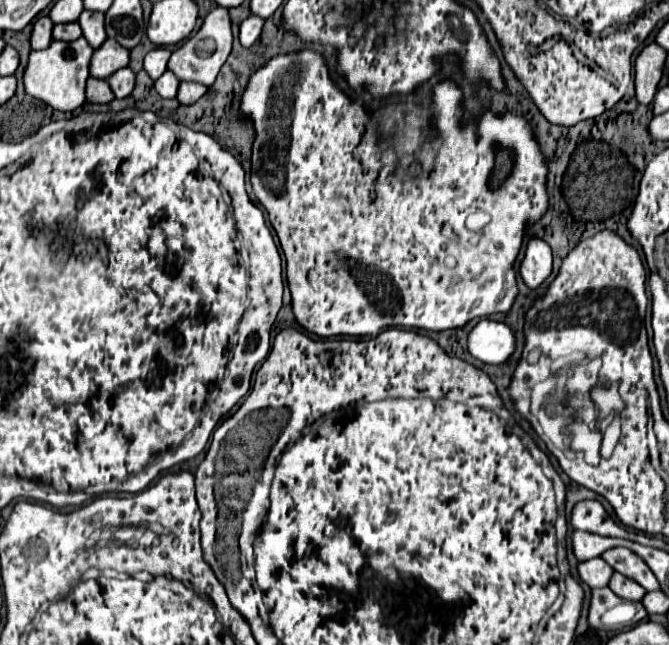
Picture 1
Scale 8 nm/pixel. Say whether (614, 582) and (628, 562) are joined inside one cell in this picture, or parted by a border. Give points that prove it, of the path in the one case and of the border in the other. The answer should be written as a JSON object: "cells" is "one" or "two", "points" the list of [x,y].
{"cells":"two","points":[[614,572],[621,573],[622,576],[631,578],[633,581],[635,581],[635,583],[641,585],[641,587],[645,589],[646,592]]}

